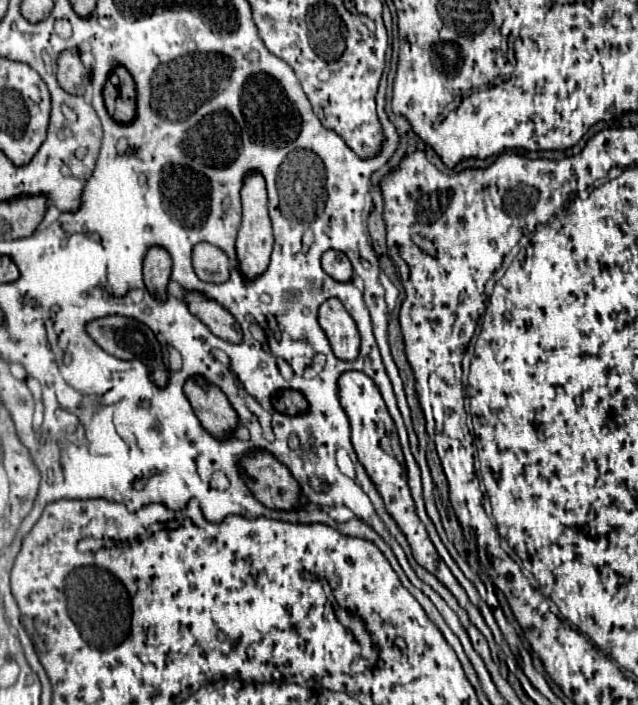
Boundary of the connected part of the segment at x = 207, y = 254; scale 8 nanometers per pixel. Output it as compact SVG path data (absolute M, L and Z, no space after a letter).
M198 243L192 249L192 265L198 279L208 283L224 283L228 281L228 257L222 249L210 243Z

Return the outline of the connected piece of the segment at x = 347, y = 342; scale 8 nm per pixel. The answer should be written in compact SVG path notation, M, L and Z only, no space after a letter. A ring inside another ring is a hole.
M328 299L320 305L318 321L338 359L352 361L358 357L360 335L356 323L338 299Z

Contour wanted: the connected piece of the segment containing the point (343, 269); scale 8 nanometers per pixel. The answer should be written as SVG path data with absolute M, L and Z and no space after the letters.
M326 251L322 255L322 269L336 281L350 281L352 277L352 265L348 257L340 251Z

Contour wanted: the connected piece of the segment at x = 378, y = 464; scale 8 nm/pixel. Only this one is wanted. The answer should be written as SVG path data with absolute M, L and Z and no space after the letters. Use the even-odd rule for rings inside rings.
M346 371L338 379L338 393L340 393L340 405L346 411L350 427L352 427L352 445L354 445L354 451L358 455L358 461L364 465L366 473L370 475L372 483L376 485L378 493L382 495L388 513L394 517L394 521L398 523L398 527L406 535L406 539L408 539L408 543L412 547L412 555L414 555L416 563L420 567L424 567L426 571L430 571L438 581L442 581L450 589L450 593L458 599L458 603L462 607L466 607L466 603L468 603L466 591L454 579L454 575L450 573L446 563L442 563L442 559L438 559L438 553L434 551L434 545L432 545L432 541L430 541L430 537L426 533L426 527L416 515L415 503L412 495L410 495L408 483L406 483L406 473L404 473L404 465L402 465L404 457L402 457L402 449L400 449L400 443L398 443L398 435L394 435L392 417L388 415L388 409L386 409L386 405L382 401L382 395L380 395L376 383L366 373ZM382 433L388 433L392 437L392 451L394 451L396 459L392 459L392 455L382 451L382 447L380 447Z

